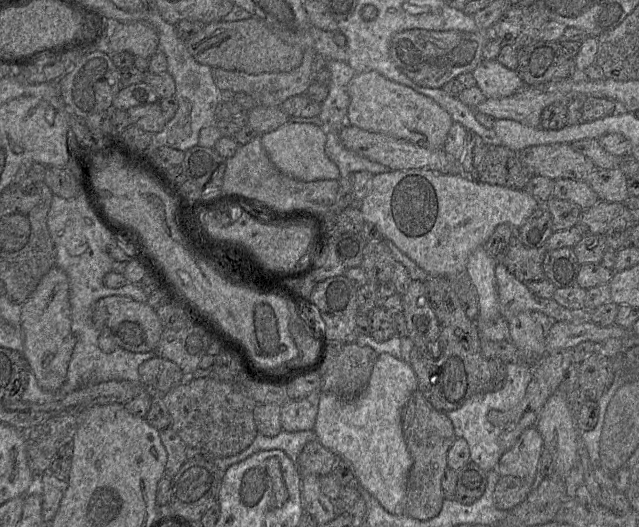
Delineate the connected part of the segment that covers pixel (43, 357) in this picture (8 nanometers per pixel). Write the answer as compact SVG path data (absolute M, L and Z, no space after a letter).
M53 266L22 305L20 326L23 356L38 385L44 391L56 392L64 384L76 338L72 331L67 274Z

